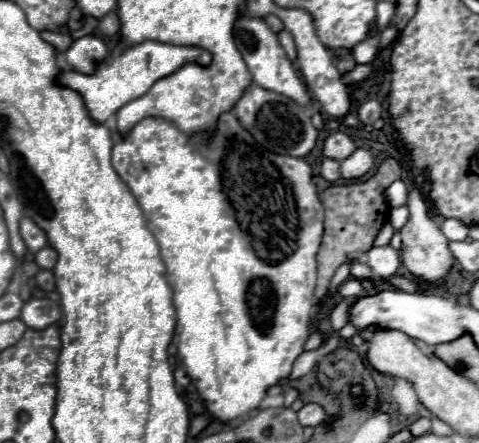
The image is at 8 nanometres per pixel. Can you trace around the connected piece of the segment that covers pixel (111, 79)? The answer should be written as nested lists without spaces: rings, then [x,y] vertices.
[[[141,42],[133,48],[123,50],[117,58],[113,58],[111,64],[101,62],[99,68],[95,70],[95,74],[85,76],[79,74],[75,70],[65,70],[59,76],[59,82],[63,86],[69,86],[73,90],[77,90],[83,100],[85,106],[91,114],[91,118],[95,122],[105,122],[109,116],[113,116],[121,106],[125,106],[127,102],[143,96],[159,78],[173,74],[177,68],[181,68],[187,62],[195,62],[201,66],[207,66],[211,62],[211,54],[201,50],[201,48],[193,48],[193,46],[171,46],[171,44],[161,44],[161,42]]]

